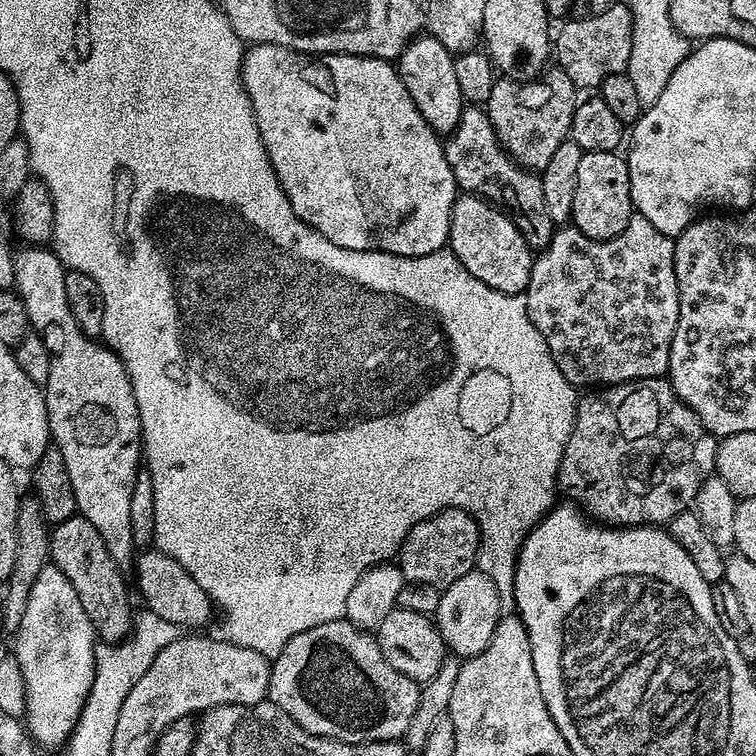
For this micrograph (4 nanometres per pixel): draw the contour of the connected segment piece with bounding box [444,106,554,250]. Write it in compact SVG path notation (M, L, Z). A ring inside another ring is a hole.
M465 107L458 126L447 137L444 153L456 179L456 187L461 193L481 196L489 204L497 205L507 212L514 226L518 226L522 238L526 238L529 248L539 250L546 247L554 225L546 210L540 177L509 156L494 134L494 126L483 107Z

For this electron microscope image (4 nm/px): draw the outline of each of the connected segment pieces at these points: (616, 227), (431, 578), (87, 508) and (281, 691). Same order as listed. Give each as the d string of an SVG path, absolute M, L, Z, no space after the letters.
M619 151L586 152L582 162L578 162L578 186L574 190L574 210L571 223L586 238L591 240L609 240L630 222L634 215L630 174L627 159Z
M444 508L441 512L436 512L430 518L415 524L410 530L410 534L406 534L398 553L398 567L407 583L429 584L443 590L447 588L450 582L462 578L462 574L471 572L476 568L479 545L480 528L476 525L475 518L461 508Z
M24 246L15 253L15 291L23 297L26 314L29 315L31 331L42 338L52 353L50 378L42 386L48 431L51 443L62 454L66 462L66 474L70 474L70 486L74 486L76 510L93 524L94 530L106 542L110 558L122 570L133 567L134 553L138 546L130 534L130 494L134 494L137 472L142 468L142 437L140 435L140 415L134 402L134 390L128 377L126 366L120 357L99 339L88 336L74 322L70 314L70 302L66 298L66 271L64 264L48 246Z
M343 618L322 622L322 626L314 626L310 630L302 630L302 634L294 634L290 638L290 642L286 642L286 646L282 646L282 650L271 661L271 665L272 673L268 683L267 699L274 706L281 708L287 716L294 718L294 722L298 722L298 726L302 726L308 732L313 732L315 736L328 736L332 740L344 740L348 744L369 744L379 740L399 741L403 737L406 726L410 726L410 718L414 718L414 710L418 706L421 685L417 681L406 678L406 674L394 670L394 666L390 666L390 662L386 662L380 644L371 631L354 626Z

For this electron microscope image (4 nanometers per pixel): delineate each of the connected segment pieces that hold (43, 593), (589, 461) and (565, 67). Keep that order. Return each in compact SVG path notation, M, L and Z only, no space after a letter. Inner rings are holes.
M49 562L44 565L42 570L38 570L38 578L34 578L34 586L30 586L30 598L26 598L26 614L22 614L22 622L14 634L14 640L16 640L14 655L18 666L22 666L22 678L26 682L26 706L28 707L26 713L26 731L29 737L31 737L41 749L43 749L42 747L57 748L57 750L63 749L72 736L74 726L82 714L82 706L90 694L90 686L94 682L98 637L96 631L92 629L90 618L86 618L86 610L82 610L82 602L78 602L78 594L74 590L74 586L70 586L70 578L66 578L66 574L62 574L62 570L58 570L56 564Z
M659 376L646 378L645 380L631 380L628 384L614 384L611 386L601 387L593 396L588 396L579 401L576 406L576 421L570 434L570 442L566 442L562 462L560 463L560 474L558 477L558 488L561 493L564 492L571 503L579 506L593 521L599 522L604 526L623 526L626 528L635 528L637 526L664 526L669 520L674 519L678 513L685 511L695 501L698 490L706 478L713 475L716 470L716 446L717 437L702 426L698 414L690 410L674 394L672 383Z
M613 2L610 7L591 14L593 16L584 16L581 20L565 19L561 23L565 24L554 32L555 63L578 90L599 89L601 82L610 78L610 74L627 73L630 62L632 16L629 5Z

